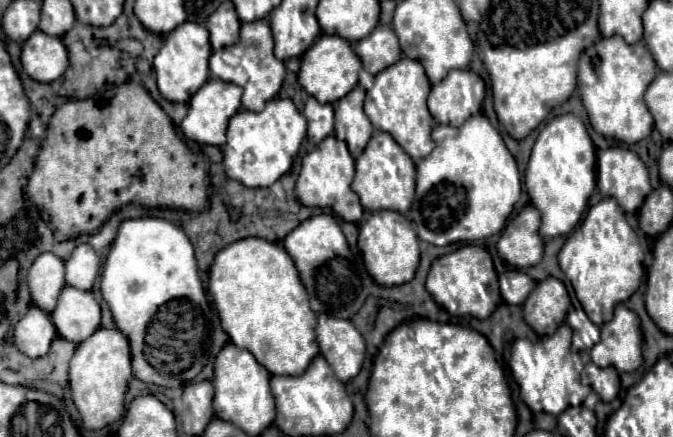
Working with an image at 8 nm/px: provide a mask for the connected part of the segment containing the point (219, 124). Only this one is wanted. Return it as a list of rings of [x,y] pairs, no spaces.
[[[211,78],[209,82],[205,82],[199,88],[199,92],[189,100],[189,114],[185,116],[185,120],[181,124],[181,130],[185,132],[185,136],[199,144],[223,146],[227,122],[241,108],[241,94],[243,94],[243,90],[231,82],[223,82],[219,78]]]

